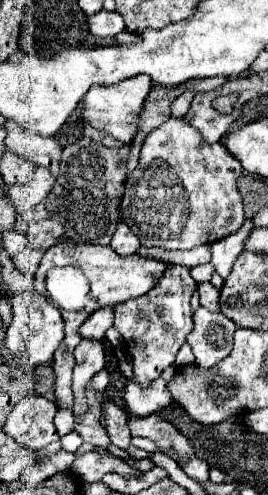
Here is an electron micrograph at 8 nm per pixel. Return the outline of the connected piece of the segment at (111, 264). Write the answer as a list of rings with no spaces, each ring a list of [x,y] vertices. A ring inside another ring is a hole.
[[[55,245],[53,249],[49,249],[43,257],[43,263],[39,267],[39,275],[45,275],[51,267],[65,267],[65,265],[71,265],[71,267],[77,267],[79,273],[85,277],[85,291],[81,295],[73,295],[69,299],[61,299],[61,305],[59,301],[55,301],[57,309],[63,313],[63,319],[65,319],[65,343],[67,343],[67,349],[73,351],[81,337],[79,337],[79,331],[77,327],[97,309],[101,309],[103,305],[115,305],[119,301],[127,301],[127,299],[133,299],[133,297],[141,297],[145,295],[157,281],[159,277],[163,275],[165,271],[165,263],[161,261],[155,261],[155,259],[147,259],[147,257],[141,257],[141,255],[133,255],[133,257],[119,257],[113,253],[111,247],[97,247],[97,245]]]

